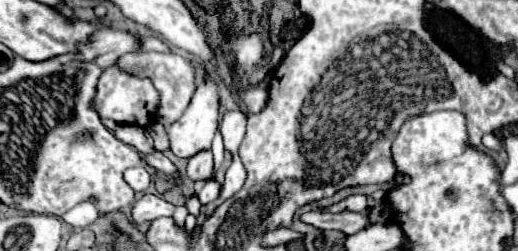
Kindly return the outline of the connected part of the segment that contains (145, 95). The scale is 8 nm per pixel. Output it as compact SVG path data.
M116 65L104 69L96 85L96 95L92 99L92 109L100 115L100 119L112 119L118 125L138 125L138 127L148 127L154 121L158 105L160 93L156 91L156 87L152 87L150 79L128 75L126 71L120 71L120 67Z

